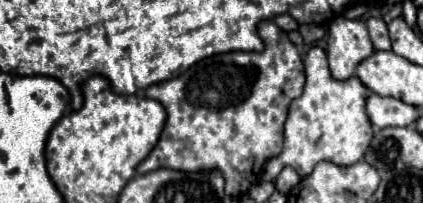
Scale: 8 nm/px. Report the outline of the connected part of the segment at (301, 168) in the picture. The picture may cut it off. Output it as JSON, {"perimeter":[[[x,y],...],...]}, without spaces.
{"perimeter":[[[311,48],[303,60],[305,64],[305,88],[301,98],[293,100],[285,120],[285,142],[281,156],[269,160],[269,166],[293,166],[301,178],[309,176],[313,168],[327,160],[337,166],[351,166],[363,158],[373,138],[371,122],[365,114],[367,88],[357,80],[349,78],[339,82],[331,76],[327,56],[321,48]]]}

